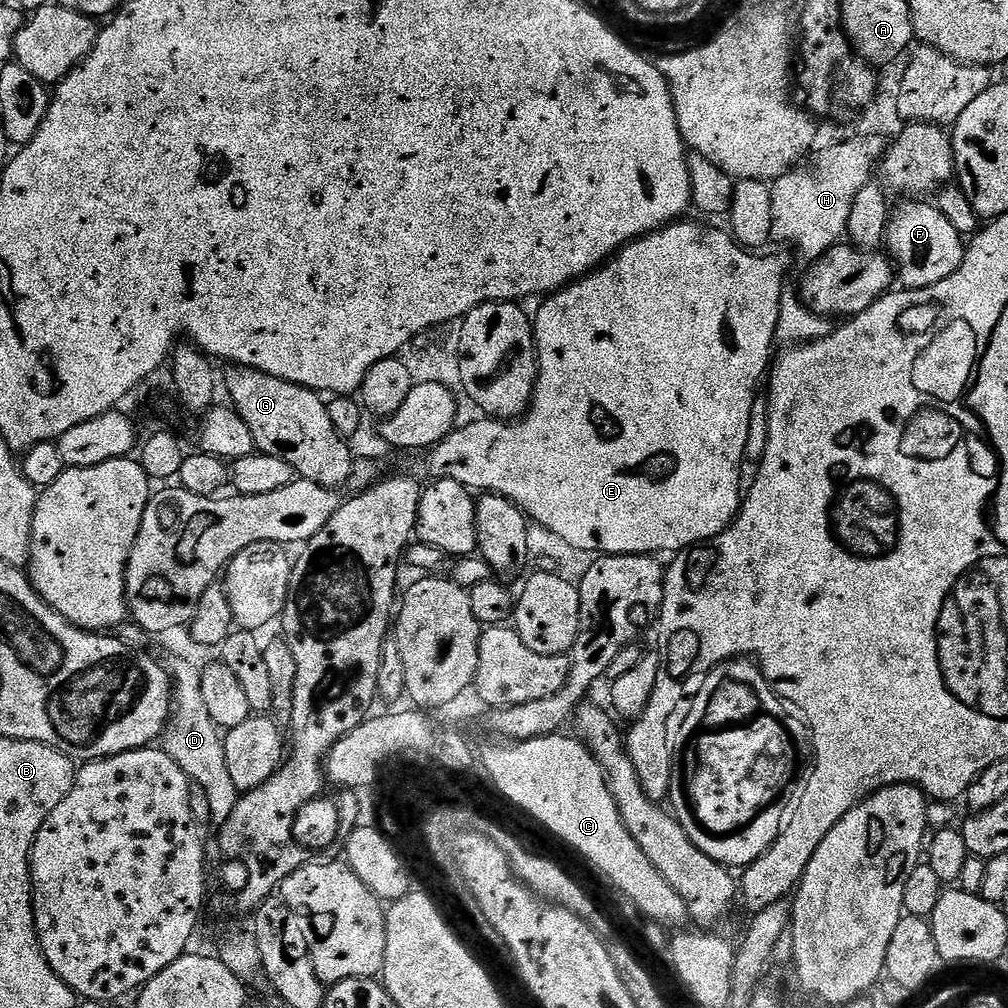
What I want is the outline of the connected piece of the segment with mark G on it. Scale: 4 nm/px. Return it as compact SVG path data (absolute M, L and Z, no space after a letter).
M232 366L227 370L229 372L225 376L223 373L222 380L228 383L231 407L235 408L242 422L250 426L257 453L282 458L299 479L320 484L323 488L340 490L347 485L352 476L354 455L348 449L349 441L334 430L334 422L330 422L328 405L321 393L301 384L279 380L257 368Z

